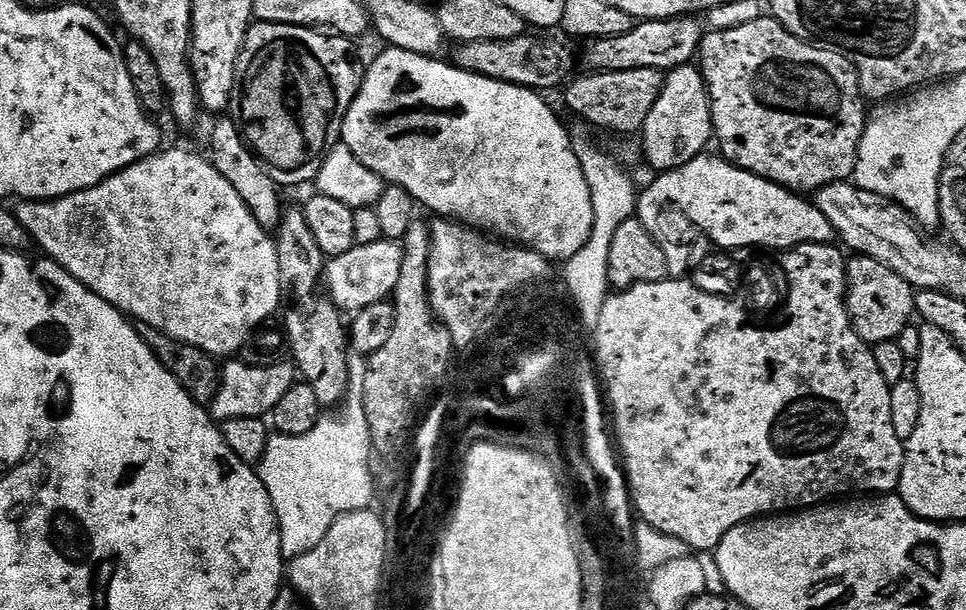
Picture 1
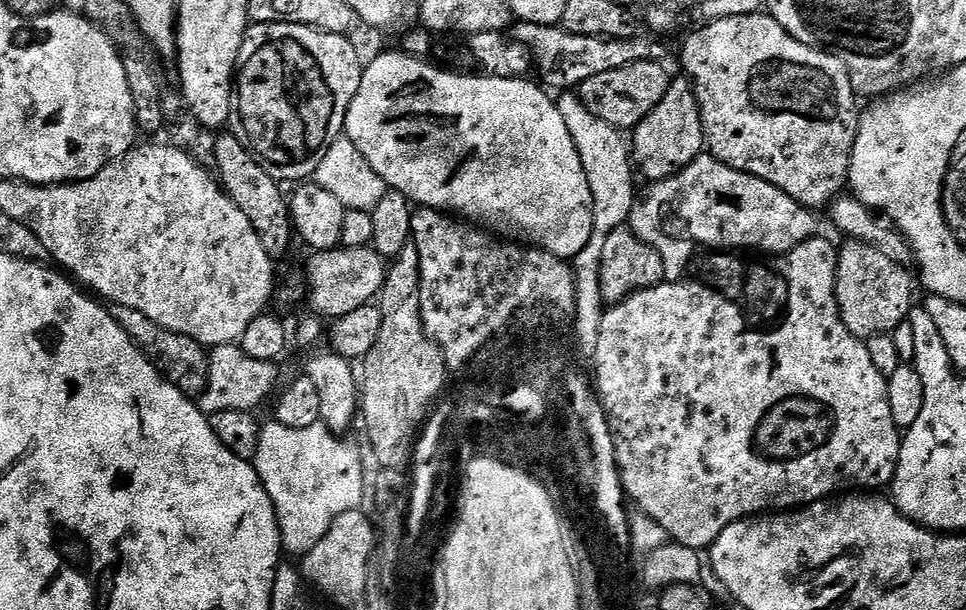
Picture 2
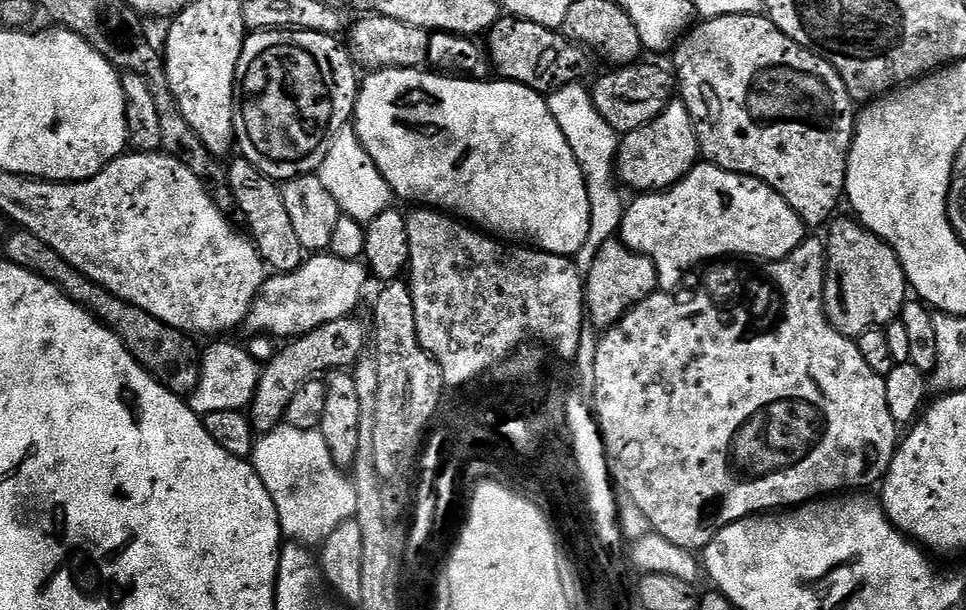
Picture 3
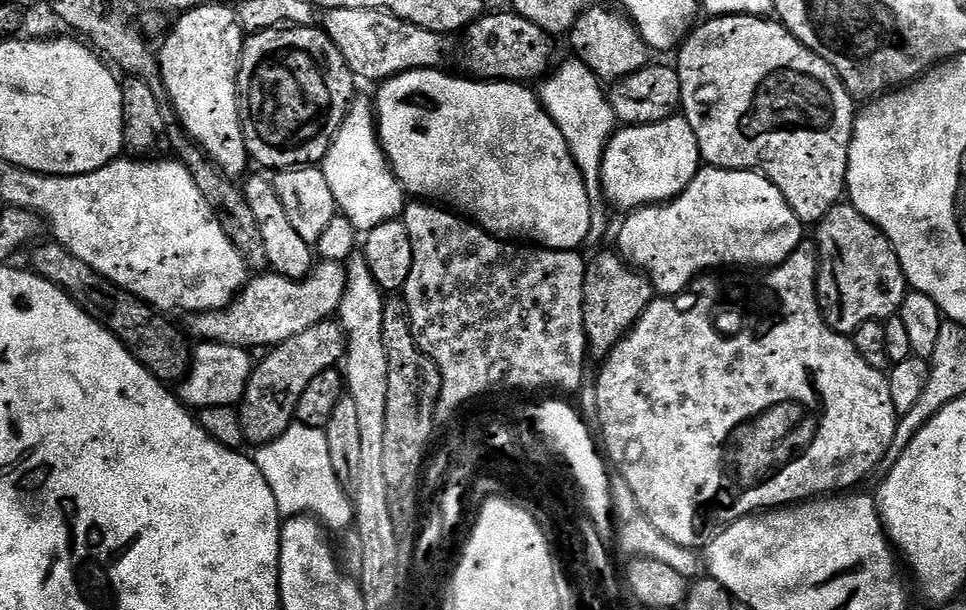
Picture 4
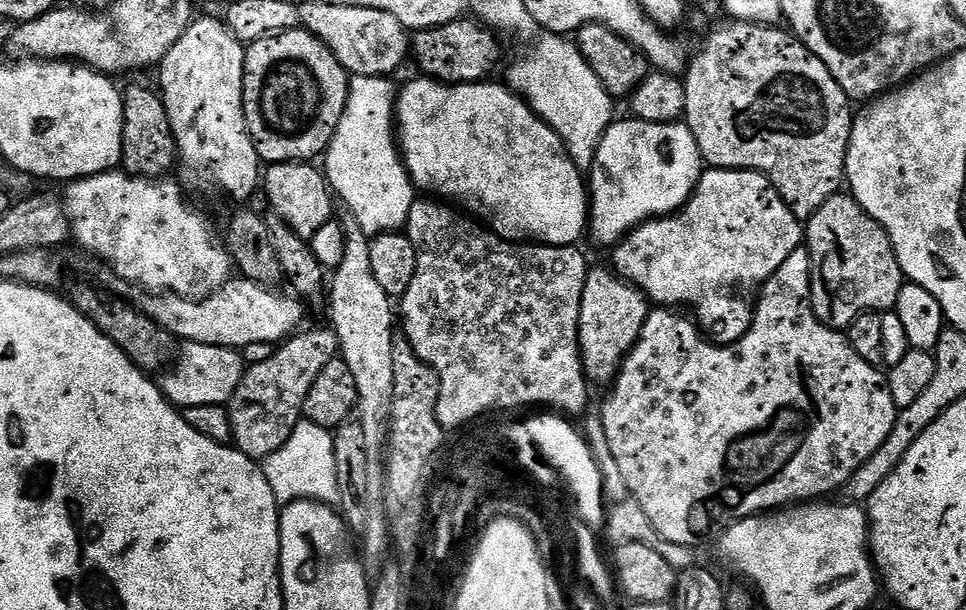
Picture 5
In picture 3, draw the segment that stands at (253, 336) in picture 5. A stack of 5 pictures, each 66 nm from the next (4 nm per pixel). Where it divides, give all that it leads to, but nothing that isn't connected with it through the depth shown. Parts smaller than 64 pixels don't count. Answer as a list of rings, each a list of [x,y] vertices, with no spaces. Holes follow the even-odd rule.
[[[312,254],[293,272],[272,274],[265,279],[250,306],[243,327],[268,336],[295,338],[343,316],[351,316],[364,296],[370,272],[360,260],[347,260],[331,254]]]

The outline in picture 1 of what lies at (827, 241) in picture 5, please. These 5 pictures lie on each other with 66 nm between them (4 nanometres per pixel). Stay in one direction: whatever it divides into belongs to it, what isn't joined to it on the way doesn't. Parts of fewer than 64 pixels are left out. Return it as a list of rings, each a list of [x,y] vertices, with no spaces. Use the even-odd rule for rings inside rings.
[[[863,254],[853,255],[847,261],[846,267],[846,303],[854,331],[869,346],[887,340],[899,341],[902,330],[909,327],[911,320],[908,319],[913,319],[916,311],[916,292],[912,284],[906,282],[906,278],[902,278],[894,270],[882,266],[882,262]]]

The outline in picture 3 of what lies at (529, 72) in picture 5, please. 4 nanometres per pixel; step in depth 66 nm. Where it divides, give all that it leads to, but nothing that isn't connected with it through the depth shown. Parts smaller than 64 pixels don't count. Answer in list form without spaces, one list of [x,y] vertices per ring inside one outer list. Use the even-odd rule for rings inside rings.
[[[577,82],[562,86],[557,92],[547,97],[550,110],[560,126],[562,134],[566,134],[566,142],[574,150],[578,158],[578,166],[582,166],[582,174],[586,178],[586,190],[590,198],[590,234],[586,238],[586,246],[578,254],[581,265],[588,266],[594,262],[599,247],[619,233],[620,223],[624,217],[626,196],[623,196],[618,183],[616,155],[620,153],[621,137],[612,129],[610,122],[598,114],[592,101],[591,91]]]

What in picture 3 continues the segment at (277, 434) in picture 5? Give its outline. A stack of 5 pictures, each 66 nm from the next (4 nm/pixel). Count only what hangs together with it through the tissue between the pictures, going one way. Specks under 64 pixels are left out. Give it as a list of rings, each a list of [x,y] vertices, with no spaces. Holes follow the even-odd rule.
[[[355,315],[343,316],[310,330],[305,336],[289,339],[285,343],[288,345],[268,365],[263,365],[258,390],[250,405],[250,419],[257,433],[272,432],[284,424],[286,408],[306,382],[317,379],[321,374],[348,370],[359,364],[365,355],[364,347],[370,344],[370,328],[356,319]]]

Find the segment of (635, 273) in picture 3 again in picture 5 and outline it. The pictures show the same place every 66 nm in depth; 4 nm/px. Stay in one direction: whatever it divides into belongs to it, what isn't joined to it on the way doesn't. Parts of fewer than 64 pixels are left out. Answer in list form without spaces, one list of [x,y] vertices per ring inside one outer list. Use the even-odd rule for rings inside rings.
[[[589,267],[586,286],[582,286],[582,306],[578,314],[578,342],[580,343],[580,361],[584,367],[584,375],[593,385],[611,385],[612,381],[624,365],[624,358],[630,350],[640,341],[642,326],[646,322],[650,311],[650,301],[641,288],[635,288],[628,281],[623,280],[611,267]]]

